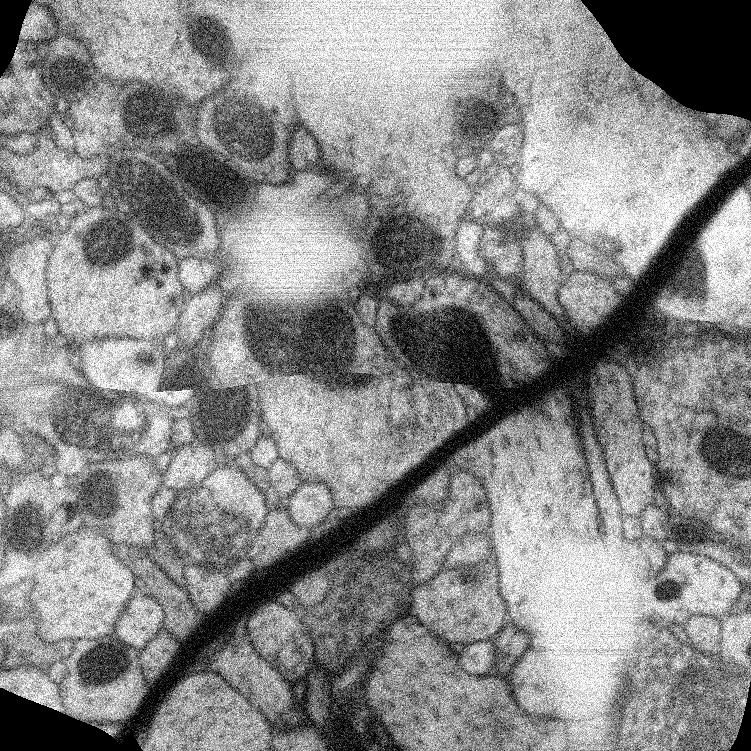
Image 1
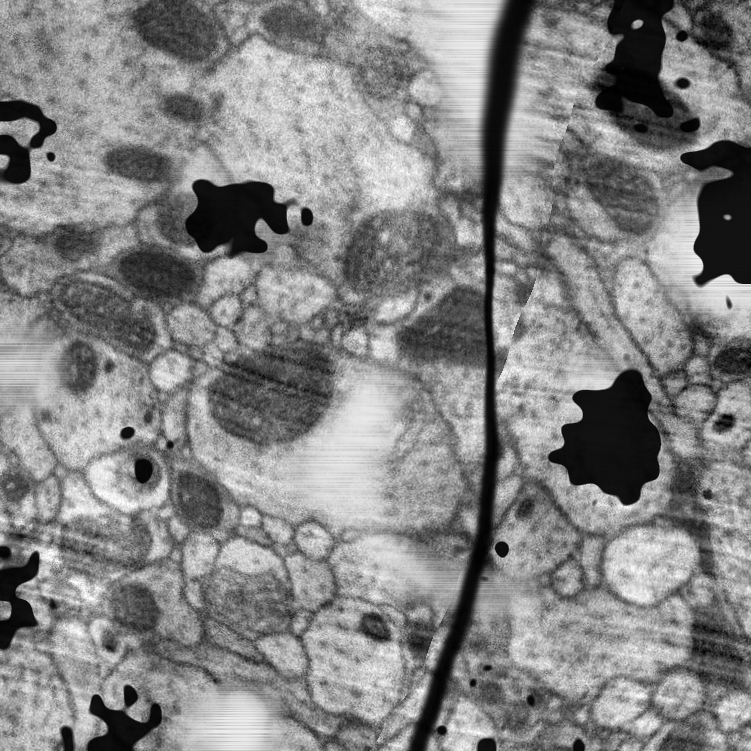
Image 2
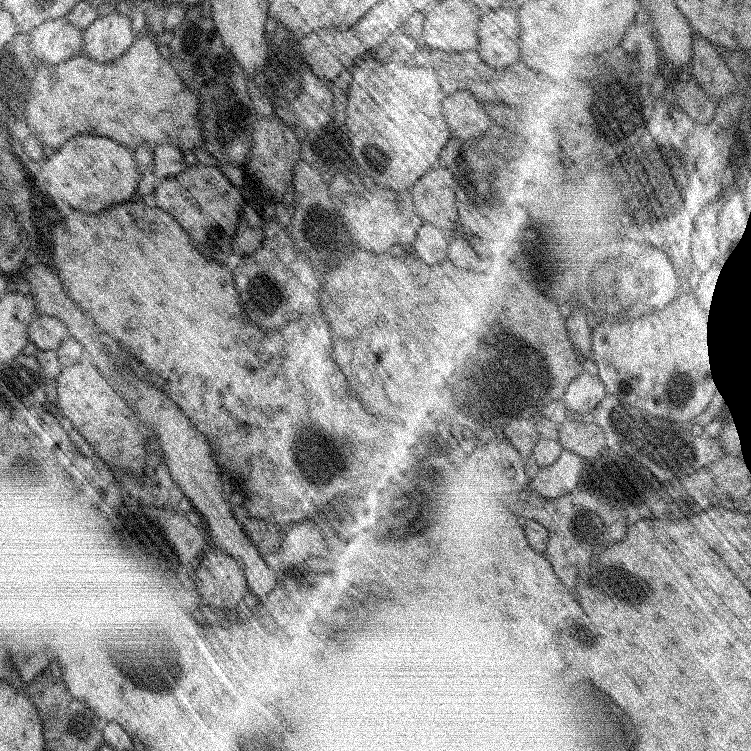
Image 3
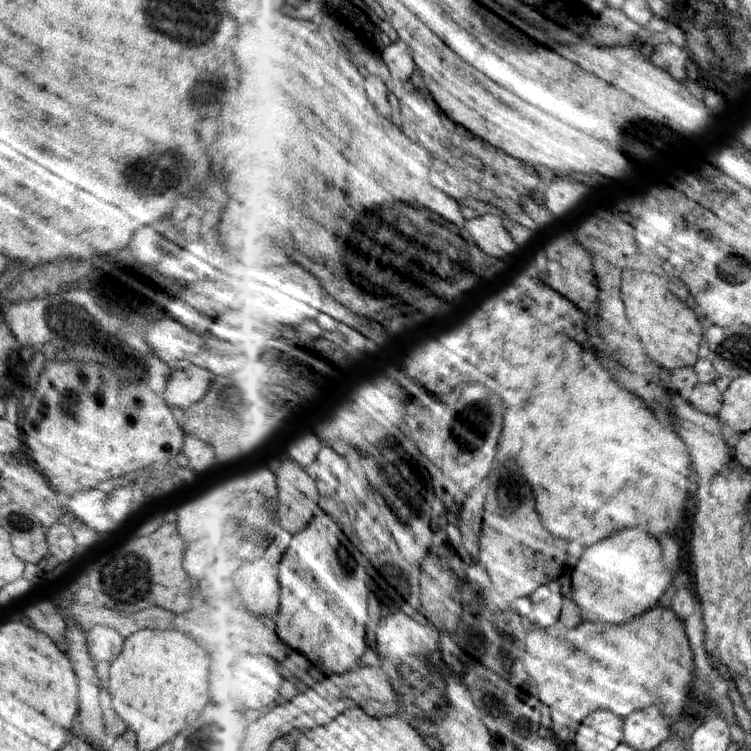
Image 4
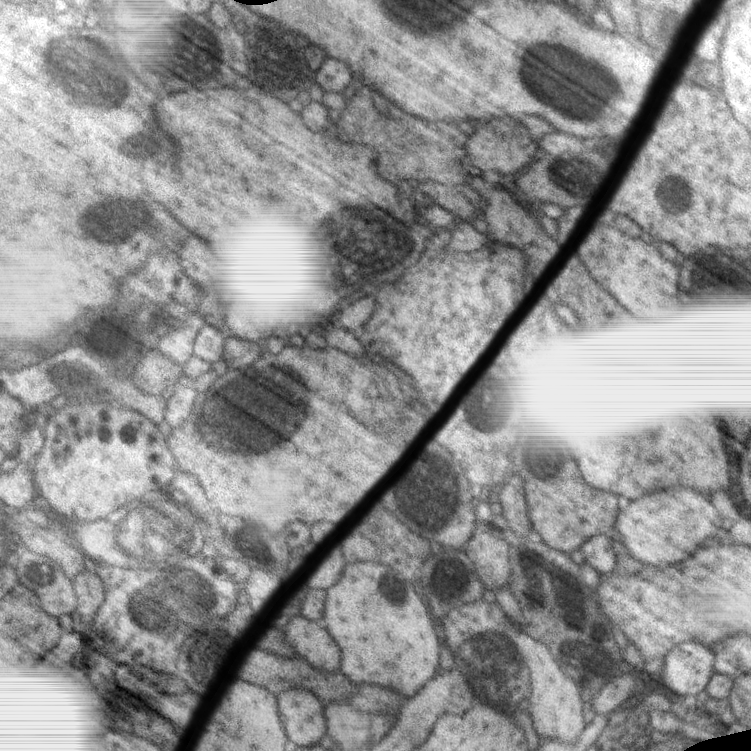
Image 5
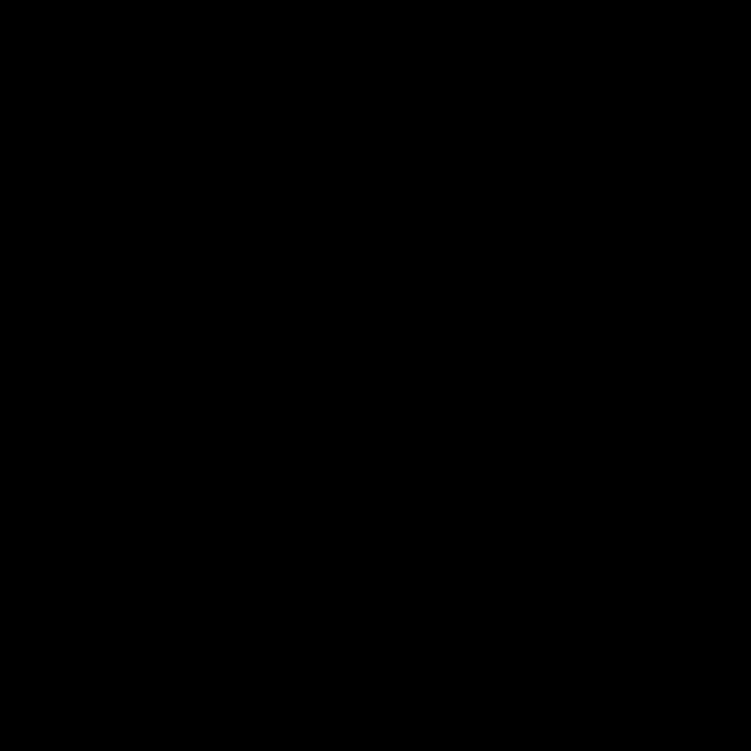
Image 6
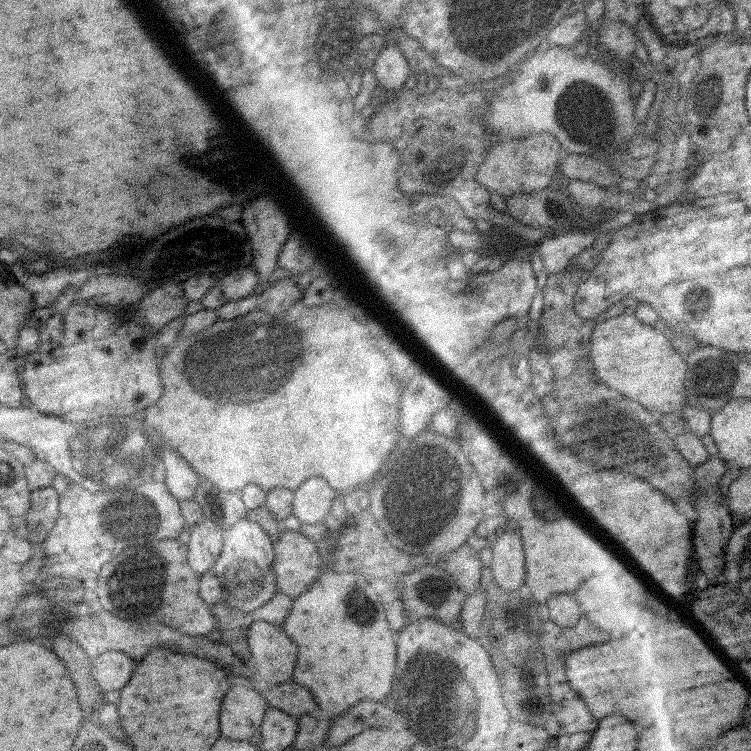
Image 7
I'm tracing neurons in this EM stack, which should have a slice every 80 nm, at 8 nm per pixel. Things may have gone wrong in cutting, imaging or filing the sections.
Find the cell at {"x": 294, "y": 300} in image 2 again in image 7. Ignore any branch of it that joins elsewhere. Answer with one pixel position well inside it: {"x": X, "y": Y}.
{"x": 299, "y": 254}

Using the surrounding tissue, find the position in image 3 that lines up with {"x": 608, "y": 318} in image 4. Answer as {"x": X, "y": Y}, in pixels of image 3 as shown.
{"x": 153, "y": 412}

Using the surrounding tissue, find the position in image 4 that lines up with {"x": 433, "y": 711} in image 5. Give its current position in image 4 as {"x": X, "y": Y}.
{"x": 339, "y": 697}

